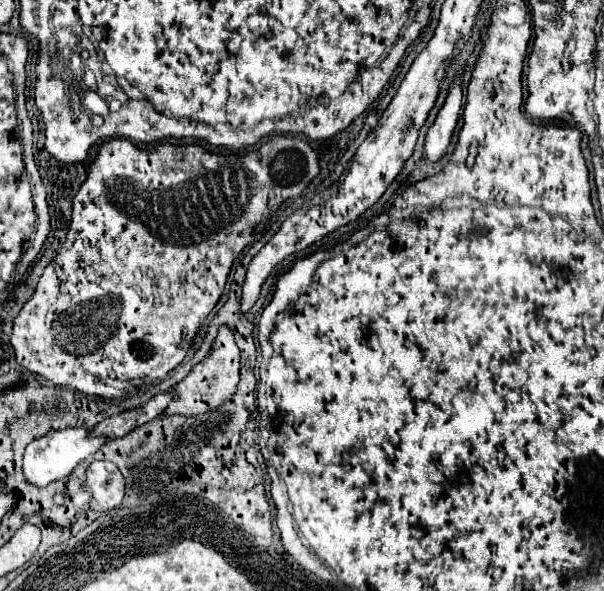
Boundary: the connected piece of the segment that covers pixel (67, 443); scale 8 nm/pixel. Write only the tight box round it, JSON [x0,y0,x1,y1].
[23,428,105,488]

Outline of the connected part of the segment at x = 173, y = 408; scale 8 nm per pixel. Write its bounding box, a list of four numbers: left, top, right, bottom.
[161,326,239,418]

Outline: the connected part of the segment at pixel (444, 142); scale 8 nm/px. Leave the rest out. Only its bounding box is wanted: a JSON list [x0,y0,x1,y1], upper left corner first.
[425,82,463,162]

